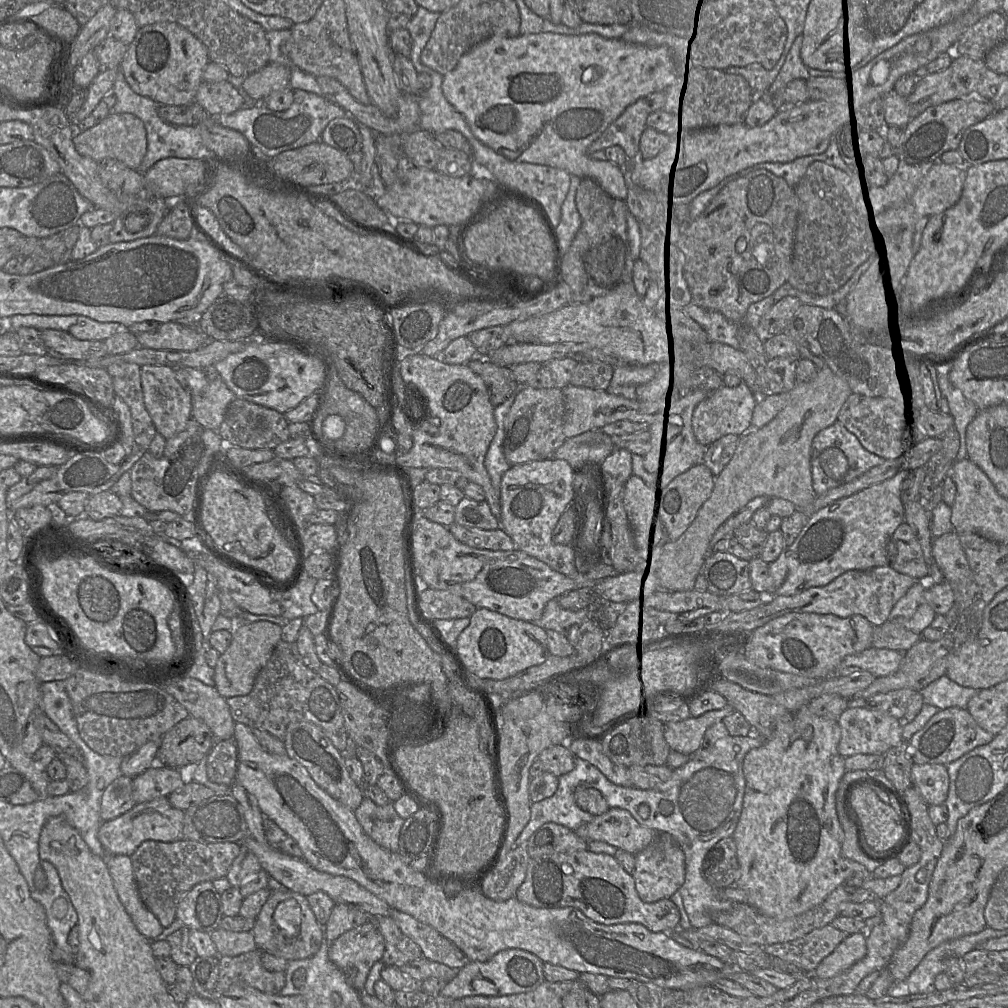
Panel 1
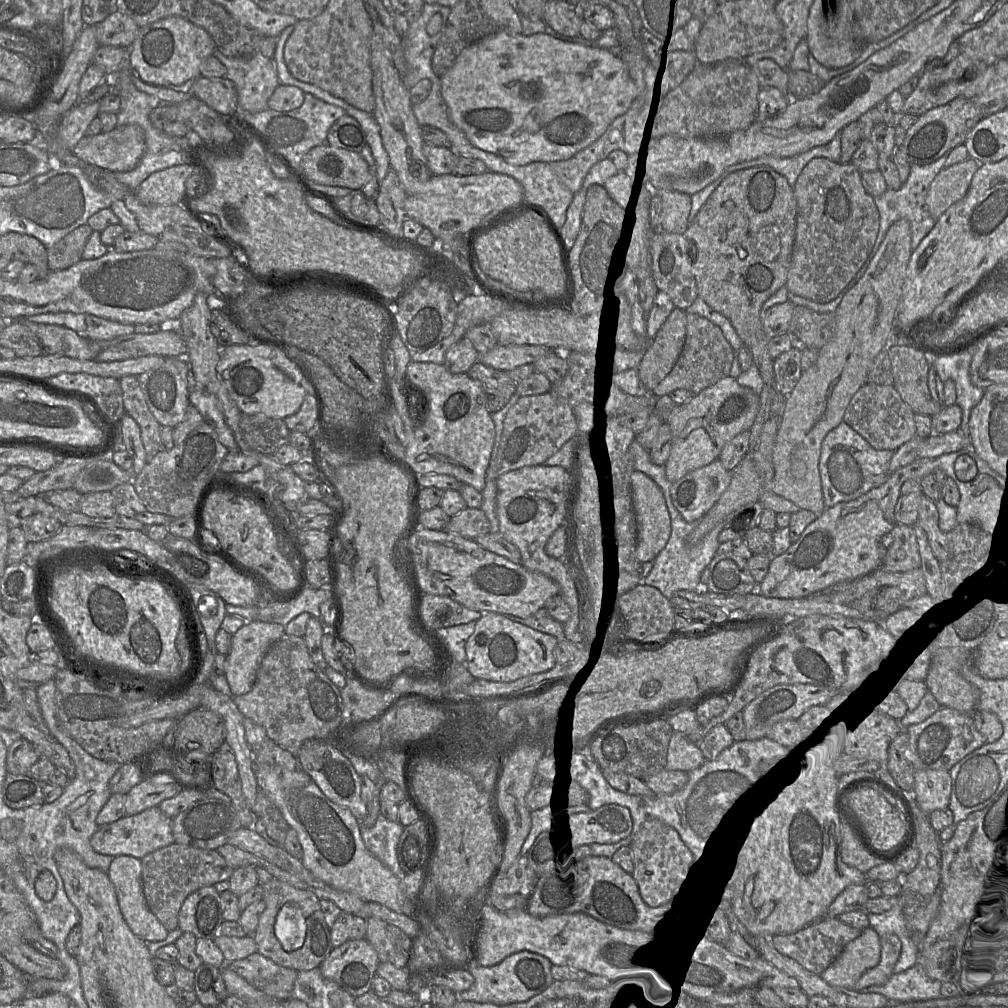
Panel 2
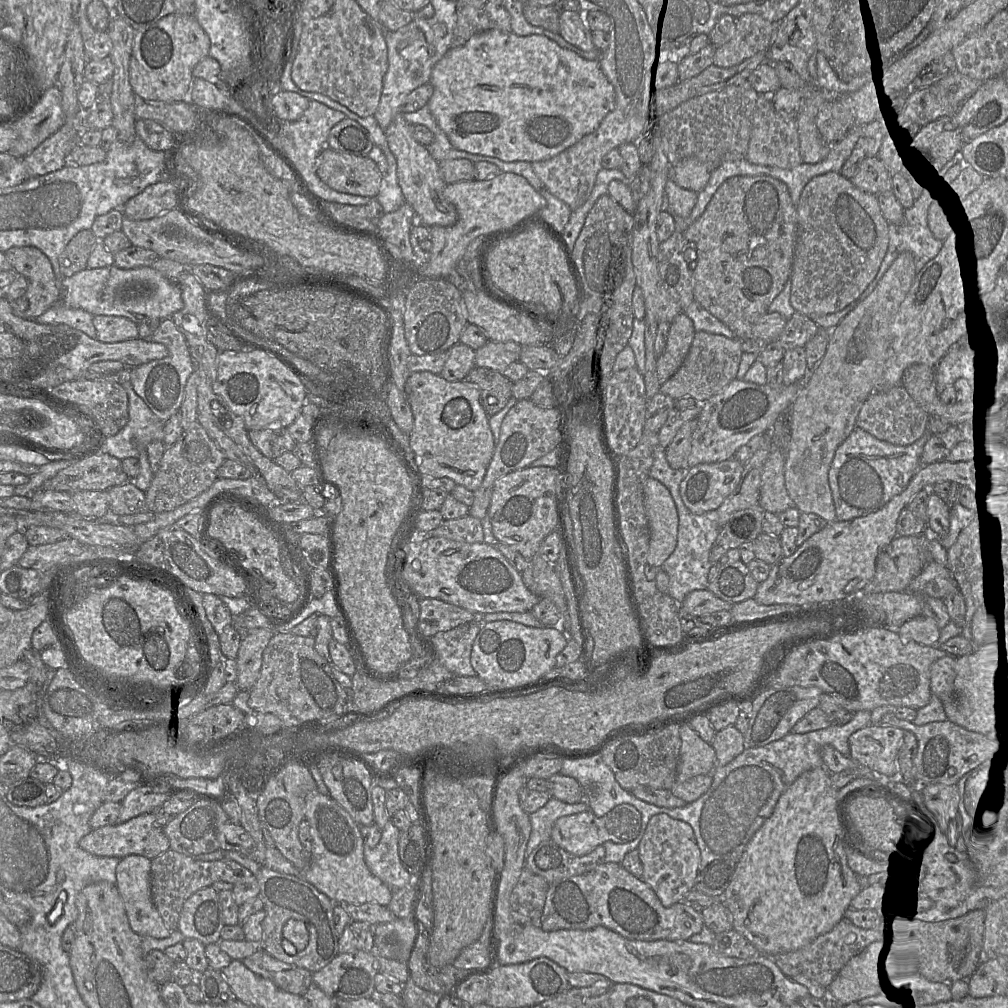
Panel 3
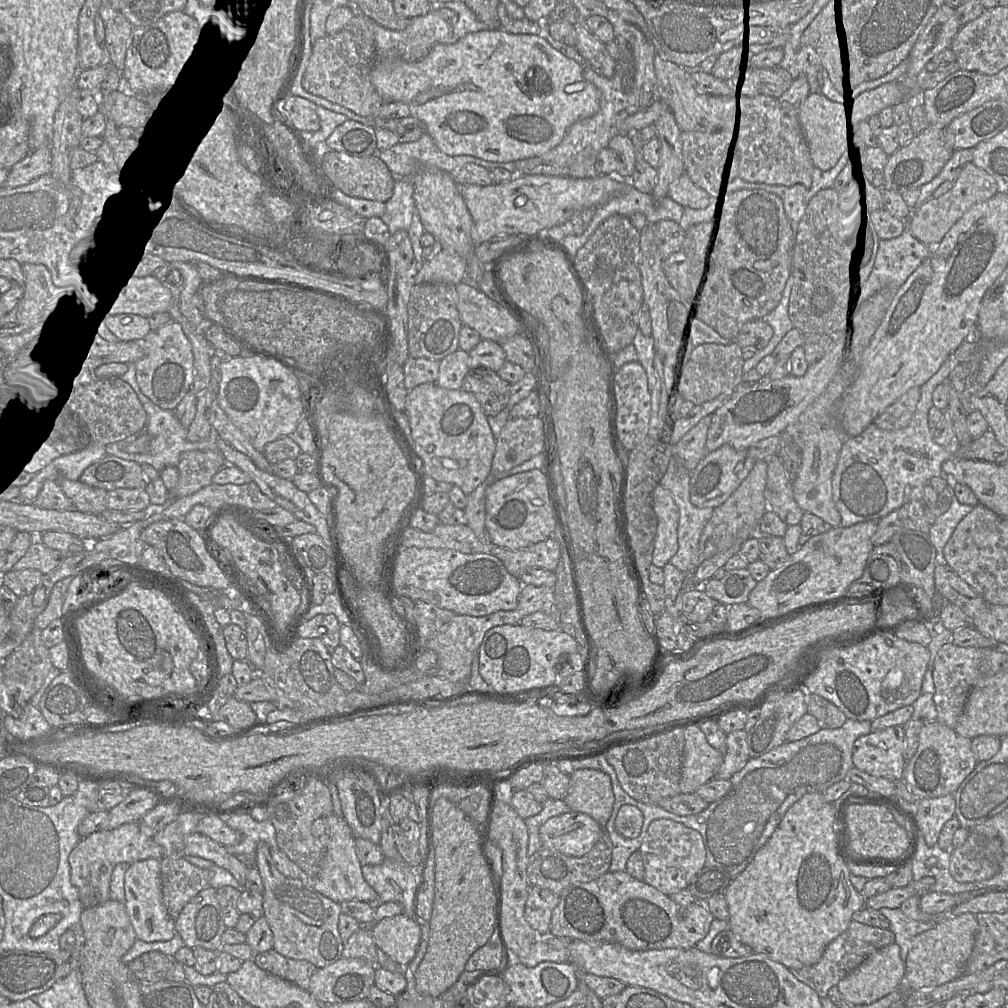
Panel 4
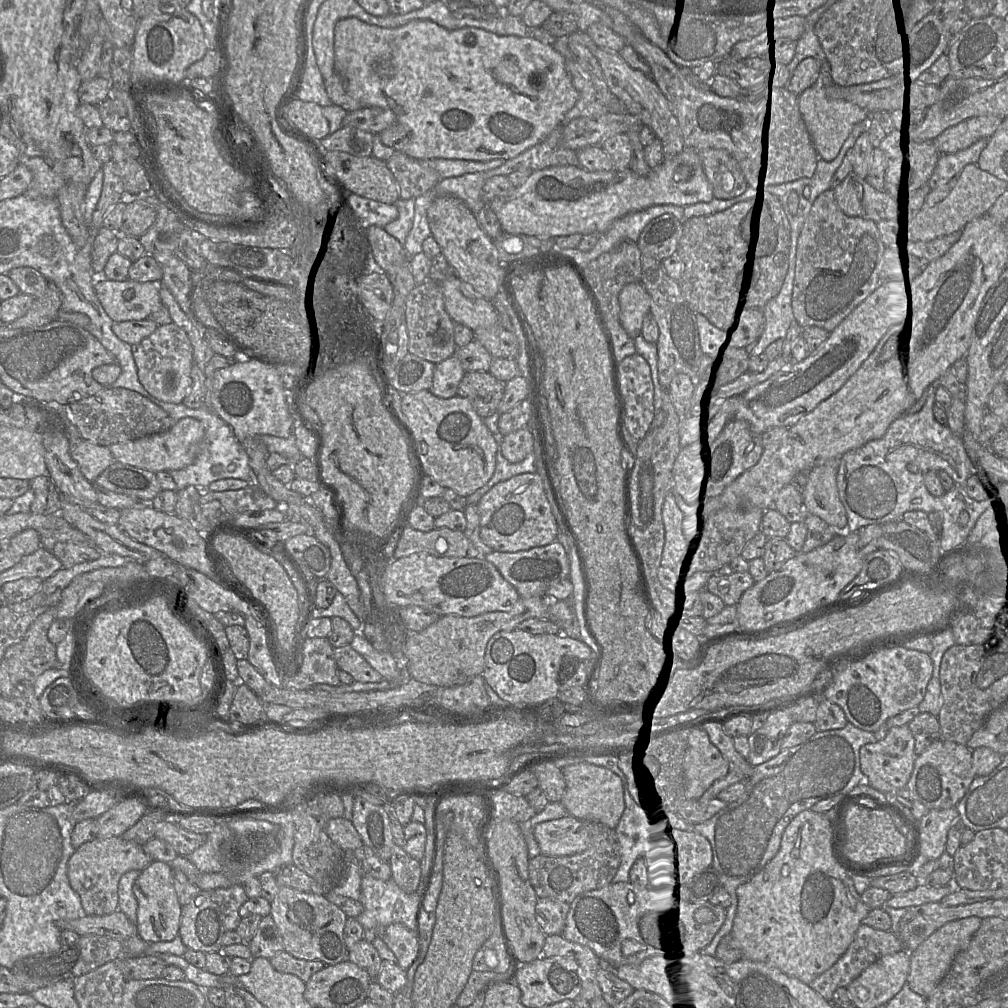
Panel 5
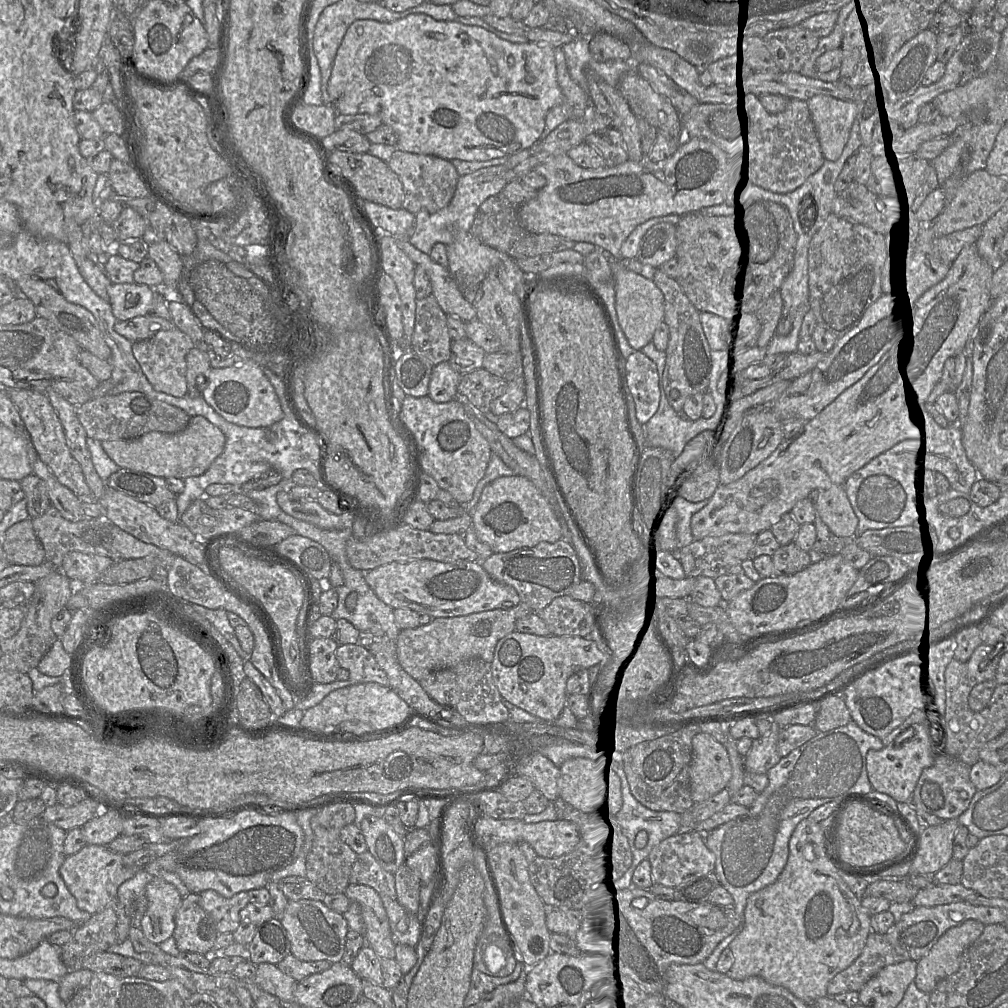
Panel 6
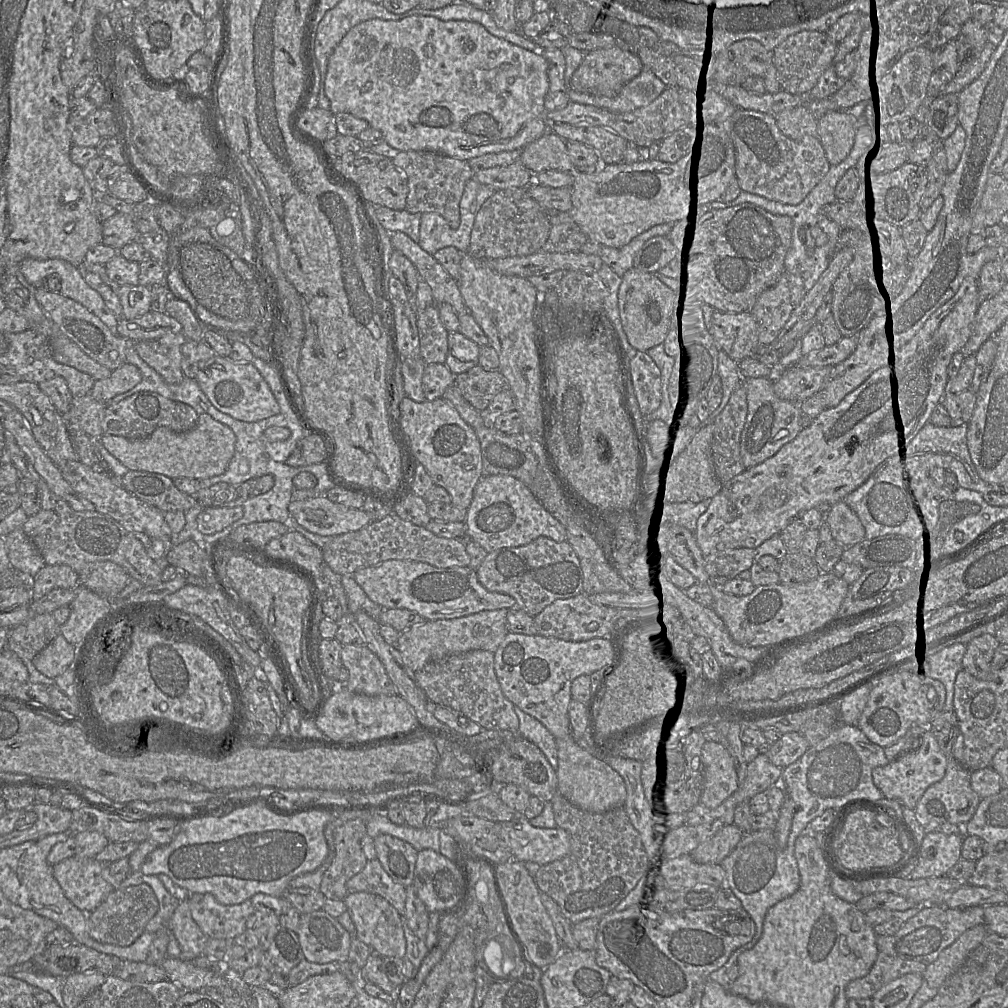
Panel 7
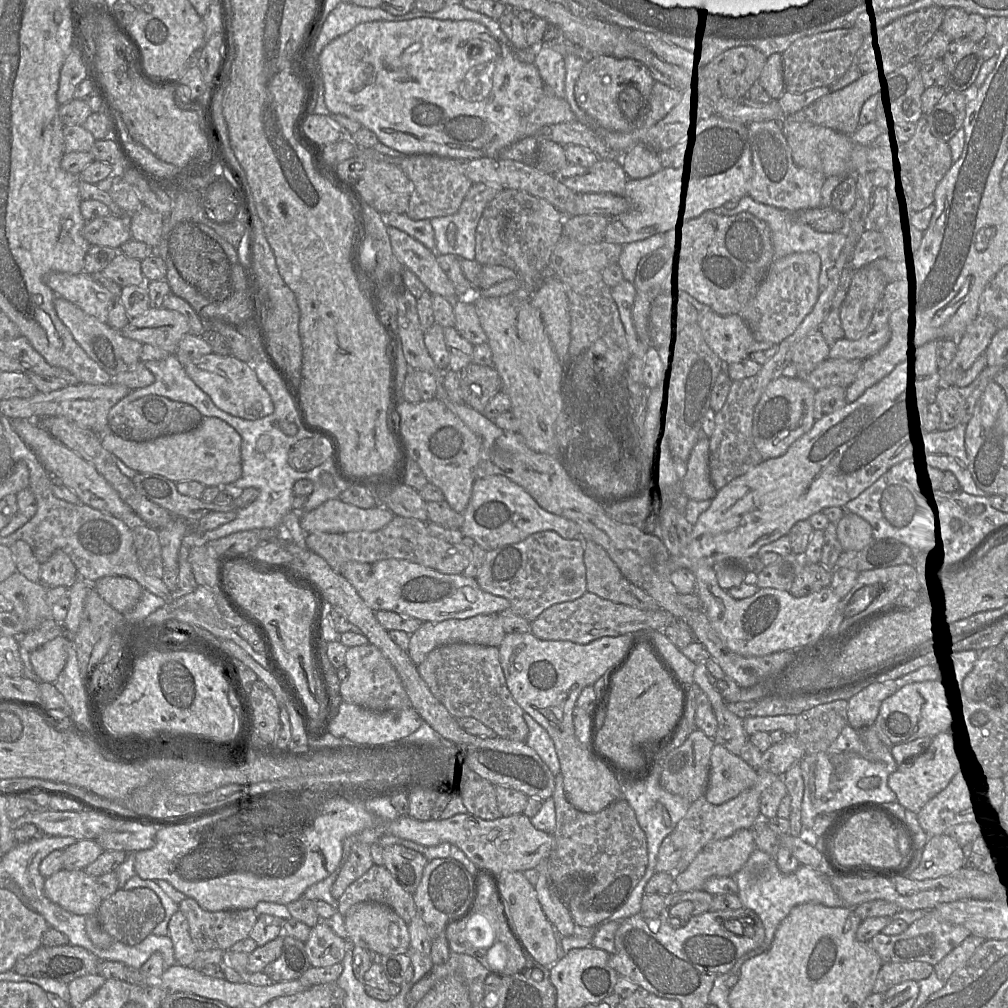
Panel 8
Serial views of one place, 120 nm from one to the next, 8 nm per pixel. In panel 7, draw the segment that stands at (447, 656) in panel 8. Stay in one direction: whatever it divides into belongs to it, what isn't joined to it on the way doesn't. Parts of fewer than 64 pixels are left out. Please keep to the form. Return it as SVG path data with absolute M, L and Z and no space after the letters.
M472 650L431 661L415 672L416 681L430 701L461 712L485 729L517 733L519 719L514 704L504 696L497 680L494 654L487 650Z

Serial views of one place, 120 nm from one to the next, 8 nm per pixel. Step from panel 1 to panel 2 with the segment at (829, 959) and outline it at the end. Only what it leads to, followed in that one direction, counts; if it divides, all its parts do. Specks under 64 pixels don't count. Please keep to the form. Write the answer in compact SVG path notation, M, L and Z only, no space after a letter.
M868 927L850 941L837 959L819 976L833 987L853 989L866 971L878 965L880 956L880 936Z

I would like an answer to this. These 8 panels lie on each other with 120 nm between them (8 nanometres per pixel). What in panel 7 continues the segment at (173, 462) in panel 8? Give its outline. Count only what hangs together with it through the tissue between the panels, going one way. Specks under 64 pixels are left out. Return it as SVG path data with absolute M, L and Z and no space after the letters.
M208 414L198 417L197 426L184 433L159 427L143 439L103 435L104 448L131 471L162 474L170 479L188 478L202 480L224 474L235 453L236 436L231 428L216 421Z

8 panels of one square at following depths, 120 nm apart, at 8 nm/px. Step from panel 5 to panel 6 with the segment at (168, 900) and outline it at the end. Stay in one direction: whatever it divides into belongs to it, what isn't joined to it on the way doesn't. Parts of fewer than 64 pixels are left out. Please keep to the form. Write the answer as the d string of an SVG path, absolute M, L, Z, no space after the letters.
M155 876L146 886L147 910L141 920L141 930L149 941L159 945L173 936L175 915L183 897L177 888Z

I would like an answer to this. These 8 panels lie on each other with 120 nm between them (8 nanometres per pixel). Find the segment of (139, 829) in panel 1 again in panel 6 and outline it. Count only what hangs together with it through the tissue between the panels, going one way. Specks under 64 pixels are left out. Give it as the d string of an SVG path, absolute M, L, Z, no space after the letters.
M86 845L79 852L66 857L60 867L60 875L76 898L79 909L94 915L116 900L121 884L139 870L138 867L124 865L123 855L112 852L107 846Z

